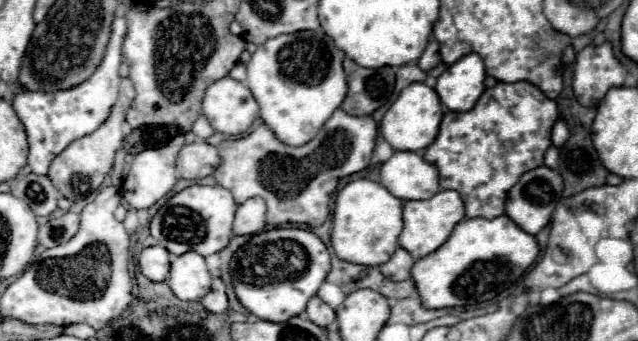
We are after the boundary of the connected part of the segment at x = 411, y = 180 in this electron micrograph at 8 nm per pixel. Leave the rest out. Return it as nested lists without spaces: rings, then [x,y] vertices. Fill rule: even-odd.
[[[396,151],[380,171],[380,183],[398,199],[430,199],[440,191],[438,169],[420,153]]]

